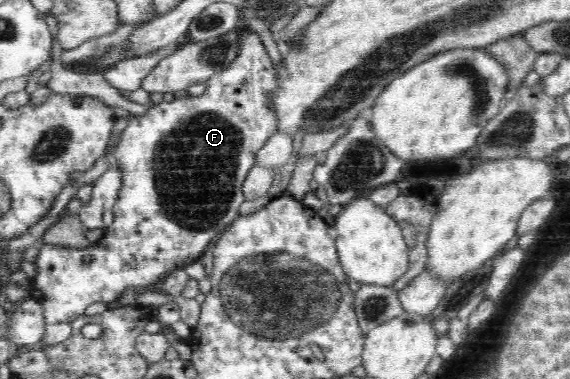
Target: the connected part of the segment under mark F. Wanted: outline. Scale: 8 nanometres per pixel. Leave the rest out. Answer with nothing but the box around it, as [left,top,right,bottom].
[29,33,278,325]

